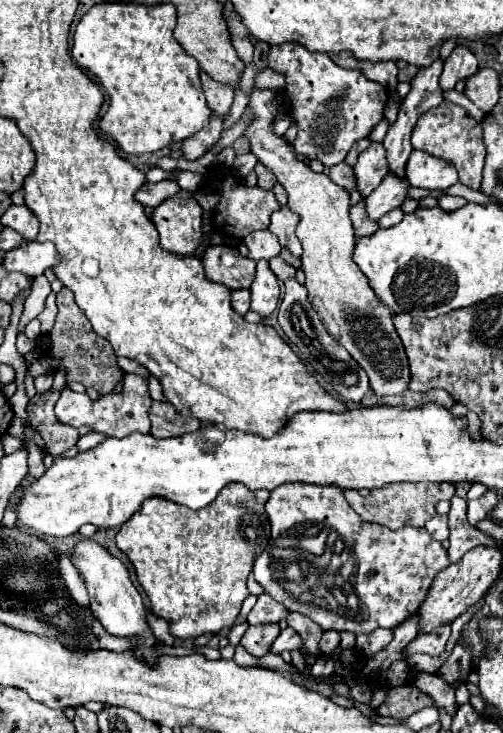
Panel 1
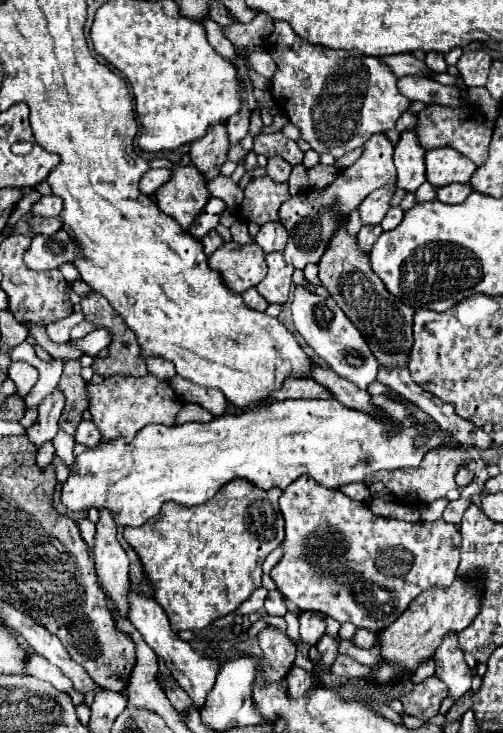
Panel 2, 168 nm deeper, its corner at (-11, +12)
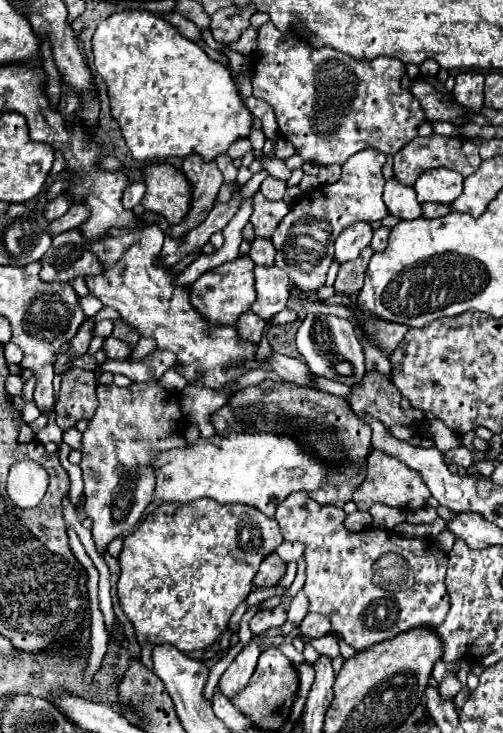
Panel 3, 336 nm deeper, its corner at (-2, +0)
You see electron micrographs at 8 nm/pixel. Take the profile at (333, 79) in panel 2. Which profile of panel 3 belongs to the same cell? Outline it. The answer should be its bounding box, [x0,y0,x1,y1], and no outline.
[253,22,425,166]

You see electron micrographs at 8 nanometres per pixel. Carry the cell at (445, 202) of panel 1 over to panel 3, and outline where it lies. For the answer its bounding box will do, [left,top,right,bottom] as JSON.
[423,202,451,218]

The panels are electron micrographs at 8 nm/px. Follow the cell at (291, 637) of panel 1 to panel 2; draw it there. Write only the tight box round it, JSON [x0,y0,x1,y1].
[300,612,326,646]

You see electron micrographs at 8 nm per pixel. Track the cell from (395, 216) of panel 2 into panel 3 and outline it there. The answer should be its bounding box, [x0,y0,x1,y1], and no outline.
[371,226,389,252]

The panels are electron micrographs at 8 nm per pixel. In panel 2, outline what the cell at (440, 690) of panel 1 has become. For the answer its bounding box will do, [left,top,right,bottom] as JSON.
[287,665,313,698]

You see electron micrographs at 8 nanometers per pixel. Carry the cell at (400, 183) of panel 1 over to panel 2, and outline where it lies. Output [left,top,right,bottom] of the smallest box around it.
[358,186,396,226]

